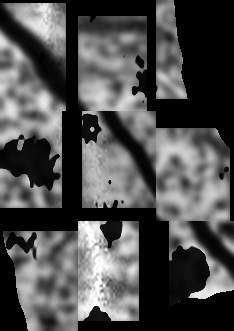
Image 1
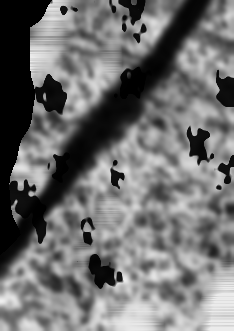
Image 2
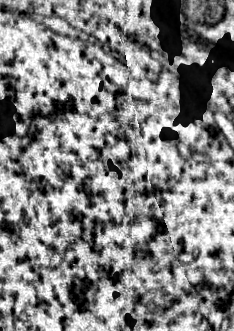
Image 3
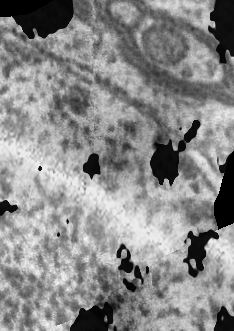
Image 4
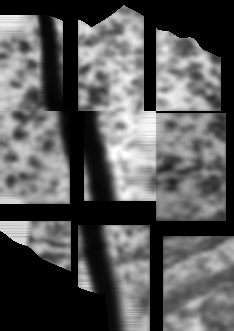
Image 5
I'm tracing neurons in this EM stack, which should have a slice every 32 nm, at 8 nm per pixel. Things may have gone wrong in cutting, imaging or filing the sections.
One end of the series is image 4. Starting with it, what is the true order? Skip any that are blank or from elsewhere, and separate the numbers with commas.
4, 5, 3, 2, 1

